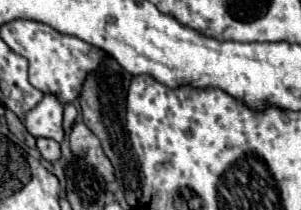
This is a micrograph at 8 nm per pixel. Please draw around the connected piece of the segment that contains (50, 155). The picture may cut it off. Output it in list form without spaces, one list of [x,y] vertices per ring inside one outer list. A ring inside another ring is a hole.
[[[37,139],[37,149],[41,151],[43,159],[47,161],[57,161],[61,157],[61,147],[53,139]]]

